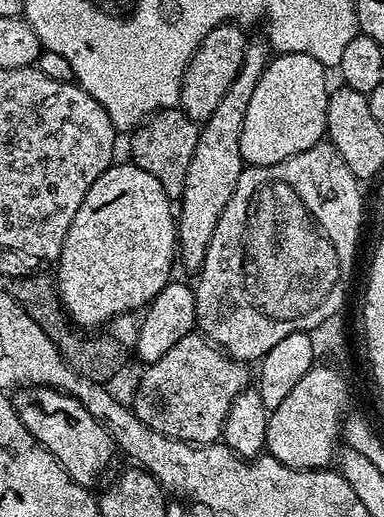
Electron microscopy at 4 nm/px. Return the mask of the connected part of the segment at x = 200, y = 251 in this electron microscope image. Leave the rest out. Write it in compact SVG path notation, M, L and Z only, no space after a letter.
M250 40L243 51L243 63L235 75L235 83L227 87L223 99L215 111L200 126L195 155L191 157L191 167L187 167L187 179L183 183L183 191L179 198L179 212L176 214L177 248L176 256L193 271L200 270L203 259L207 259L207 247L211 247L211 235L215 235L215 227L219 223L219 215L223 215L223 207L227 207L231 195L235 195L235 183L239 183L239 175L243 168L239 139L243 135L243 119L247 119L247 103L251 103L251 94L255 91L255 83L263 75L263 71L271 60L268 40Z

